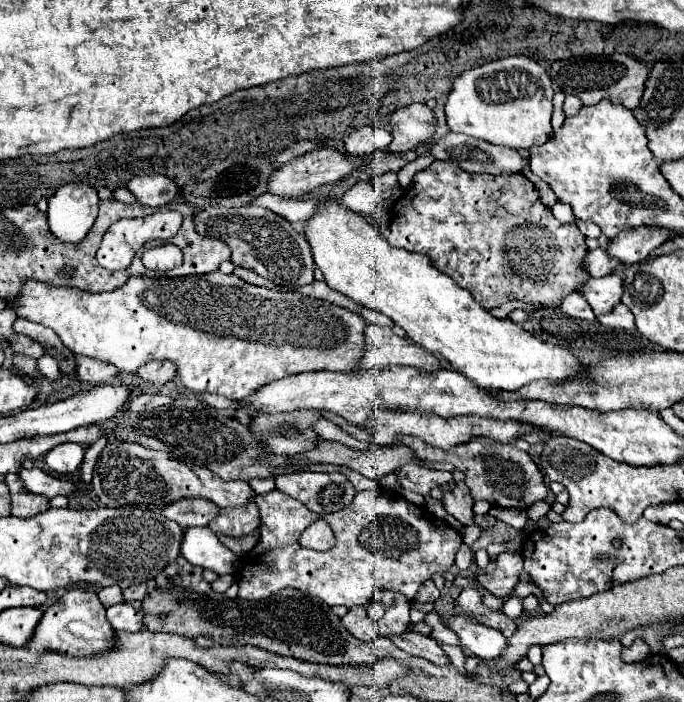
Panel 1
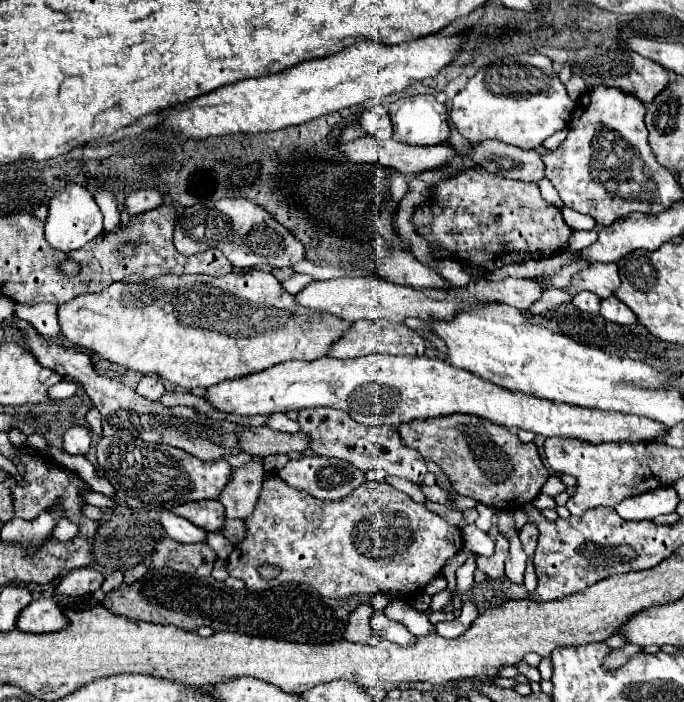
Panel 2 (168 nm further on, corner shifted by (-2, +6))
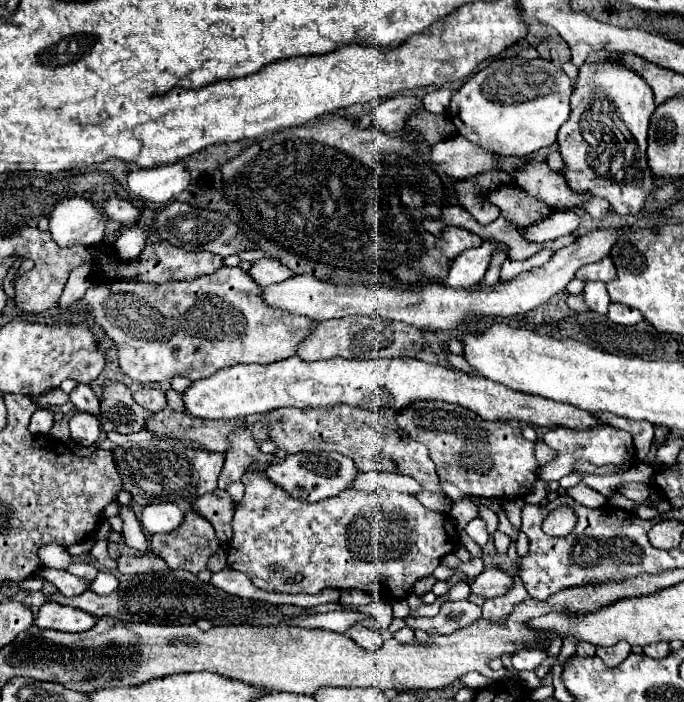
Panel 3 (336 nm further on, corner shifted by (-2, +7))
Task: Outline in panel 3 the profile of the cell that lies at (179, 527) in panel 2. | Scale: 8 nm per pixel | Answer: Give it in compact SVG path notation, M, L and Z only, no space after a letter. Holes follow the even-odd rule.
M148 504L142 510L142 526L144 530L148 530L150 534L158 534L158 532L172 532L182 524L184 512L178 508L178 504Z

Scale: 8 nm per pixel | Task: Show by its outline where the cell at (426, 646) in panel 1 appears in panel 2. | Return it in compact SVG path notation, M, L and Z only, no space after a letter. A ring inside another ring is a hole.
M374 611L374 615L372 615L372 629L376 631L378 637L392 639L398 645L412 645L412 641L416 639L402 623L388 619L382 611Z

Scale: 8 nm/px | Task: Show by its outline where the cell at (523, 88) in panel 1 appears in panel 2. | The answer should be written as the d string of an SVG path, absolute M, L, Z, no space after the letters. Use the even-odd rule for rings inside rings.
M516 53L476 71L452 99L452 121L468 141L498 139L522 149L538 149L556 131L568 125L574 101L566 95L552 61L538 53Z

